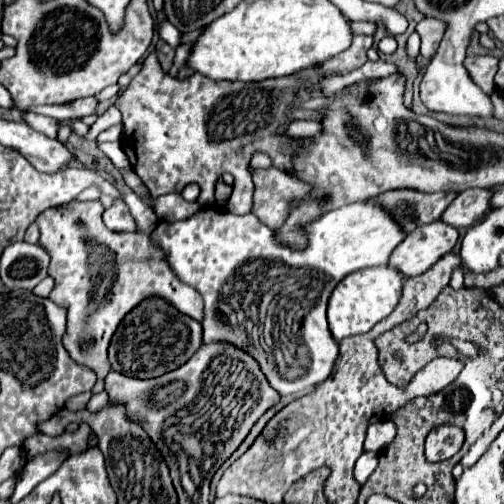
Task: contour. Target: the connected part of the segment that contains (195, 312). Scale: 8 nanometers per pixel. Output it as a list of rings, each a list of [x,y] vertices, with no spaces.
[[[99,200],[71,202],[65,208],[47,208],[37,216],[37,224],[41,230],[39,244],[51,252],[49,276],[55,280],[55,288],[49,300],[69,312],[63,346],[73,348],[69,354],[77,364],[91,368],[99,380],[105,380],[111,372],[107,358],[111,336],[131,308],[143,298],[157,294],[171,300],[179,312],[203,320],[203,298],[195,288],[177,278],[159,246],[153,244],[151,234],[111,232],[105,228],[101,214],[103,204]]]

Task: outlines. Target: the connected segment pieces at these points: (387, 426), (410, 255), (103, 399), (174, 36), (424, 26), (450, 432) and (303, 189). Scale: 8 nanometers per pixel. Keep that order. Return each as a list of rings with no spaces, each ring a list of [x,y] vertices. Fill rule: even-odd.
[[[393,420],[371,424],[371,428],[367,430],[367,438],[365,438],[365,450],[371,450],[371,452],[385,450],[395,438],[395,434],[397,434],[397,428]]]
[[[441,220],[415,228],[393,250],[389,258],[389,266],[403,272],[407,278],[417,276],[429,270],[447,252],[451,252],[457,238],[459,238],[457,228],[451,228]]]
[[[102,391],[98,394],[93,394],[86,409],[90,412],[99,412],[108,403],[107,392]]]
[[[159,12],[159,36],[169,44],[169,46],[173,46],[173,48],[177,48],[179,44],[181,44],[181,32],[169,22],[169,20],[165,20],[165,14],[163,12]]]
[[[423,18],[417,26],[415,26],[415,32],[419,34],[421,38],[421,54],[425,58],[431,58],[437,48],[439,48],[439,42],[445,34],[445,22],[443,20],[437,20],[437,18]]]
[[[441,424],[425,438],[425,456],[429,462],[441,462],[459,452],[463,446],[463,430],[459,426]]]
[[[275,166],[267,170],[257,168],[251,174],[253,174],[253,184],[255,184],[253,214],[259,216],[259,220],[271,230],[281,226],[291,206],[303,200],[307,192],[311,192],[307,184],[295,180],[291,174]]]

